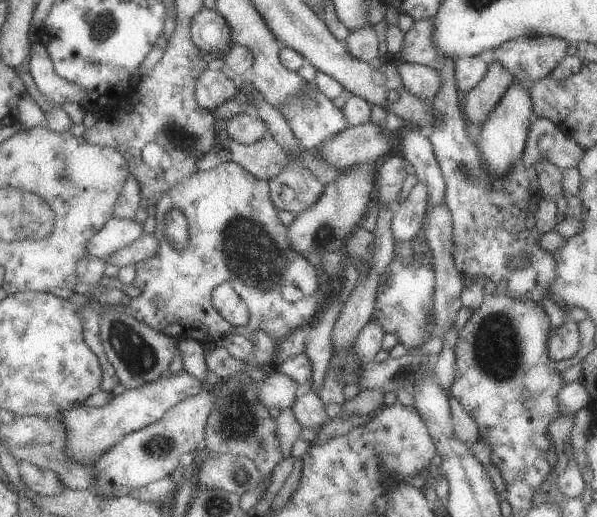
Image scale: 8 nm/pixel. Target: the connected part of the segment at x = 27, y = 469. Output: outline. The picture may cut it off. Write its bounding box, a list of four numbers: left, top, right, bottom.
[18,462,64,497]

